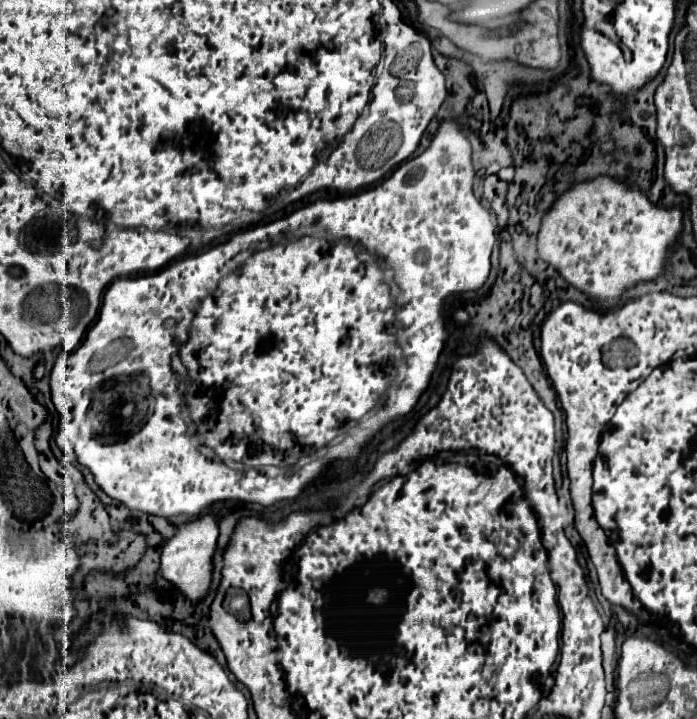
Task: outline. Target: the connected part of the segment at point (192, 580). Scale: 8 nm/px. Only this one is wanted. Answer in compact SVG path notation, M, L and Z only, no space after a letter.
M200 516L194 522L178 526L174 538L170 538L161 549L160 573L190 602L200 602L208 596L212 582L212 560L218 546L218 524L214 516Z

